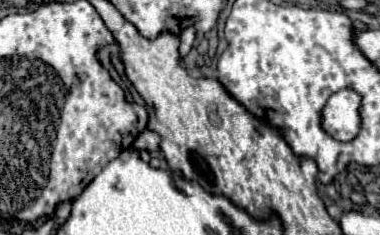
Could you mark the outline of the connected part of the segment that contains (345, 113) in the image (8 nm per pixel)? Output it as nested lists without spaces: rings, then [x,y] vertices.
[[[340,90],[332,94],[322,108],[322,128],[328,136],[348,142],[360,128],[360,96],[354,90]]]

